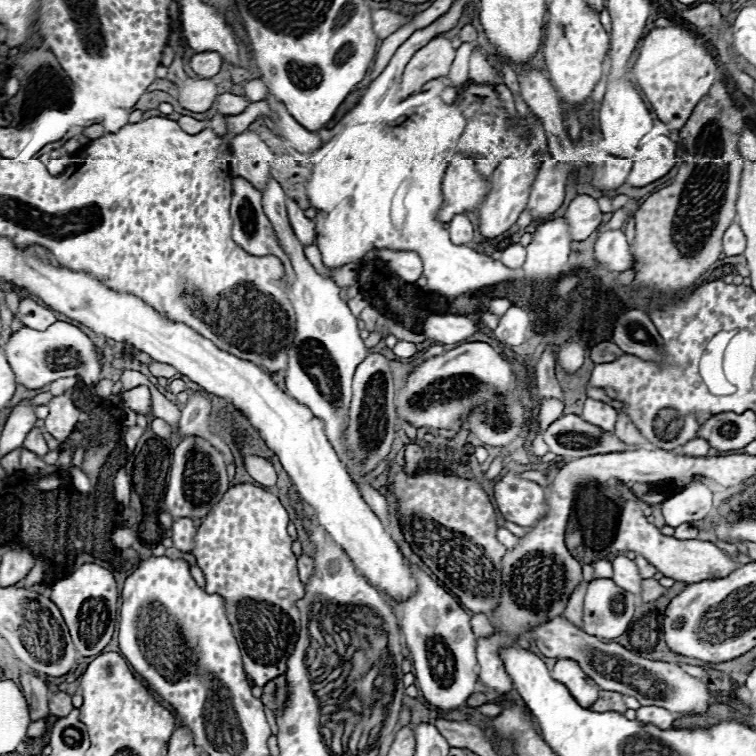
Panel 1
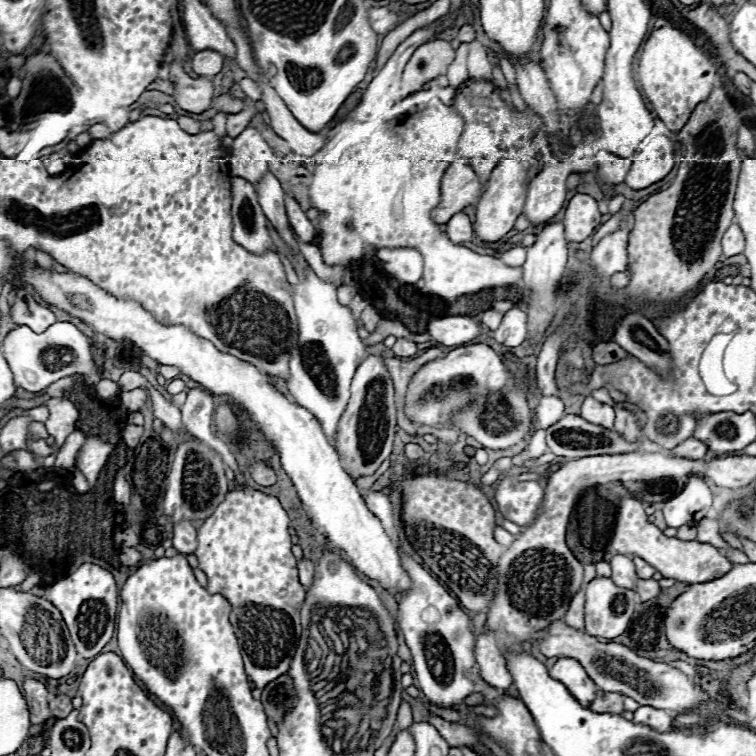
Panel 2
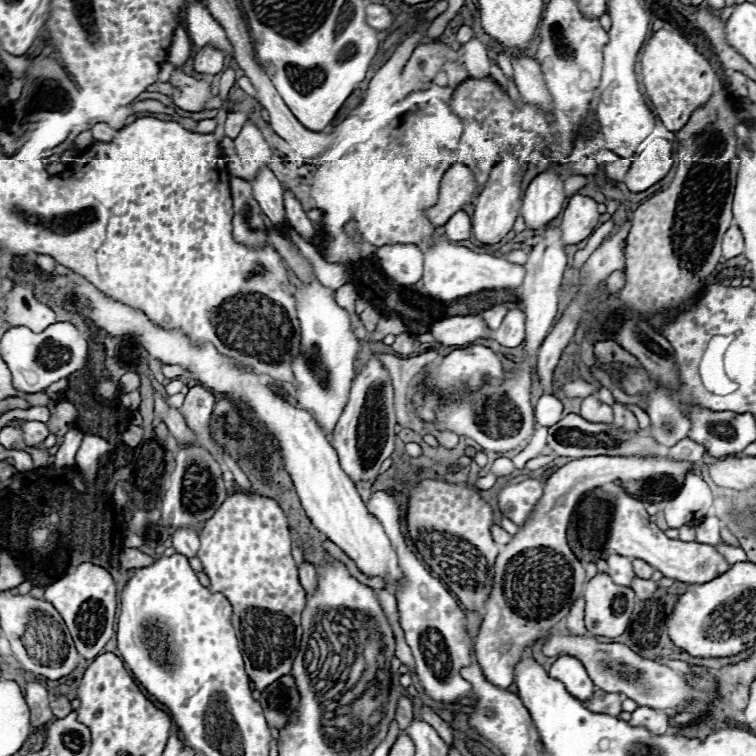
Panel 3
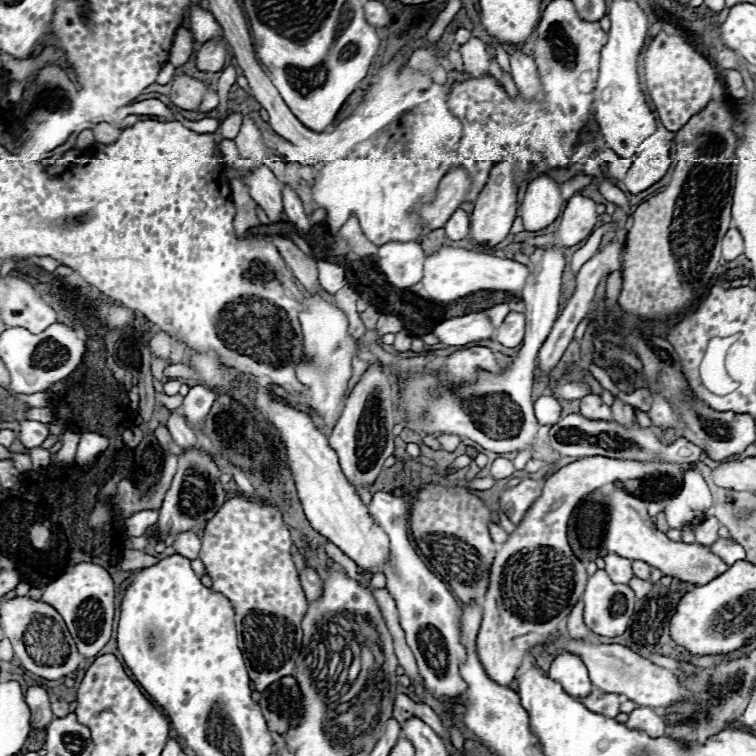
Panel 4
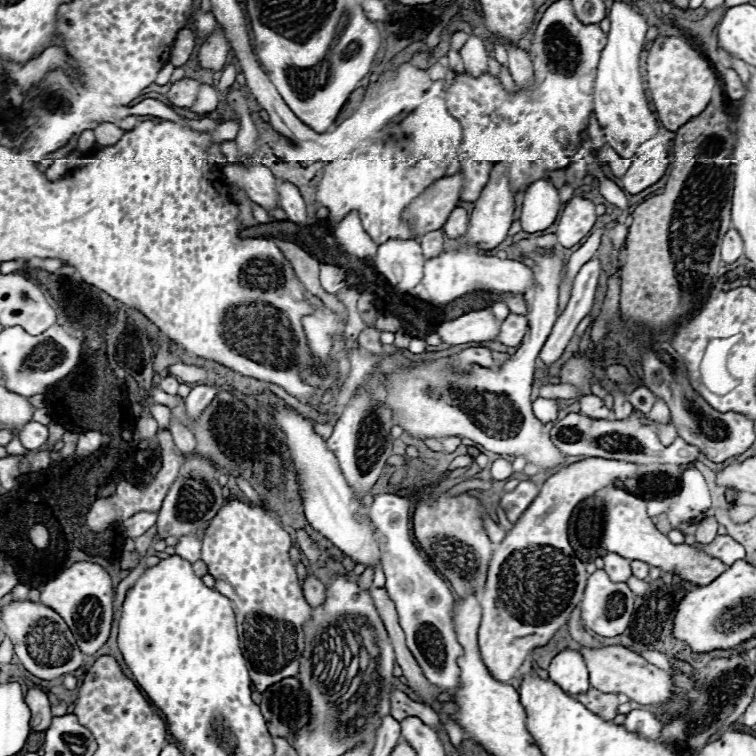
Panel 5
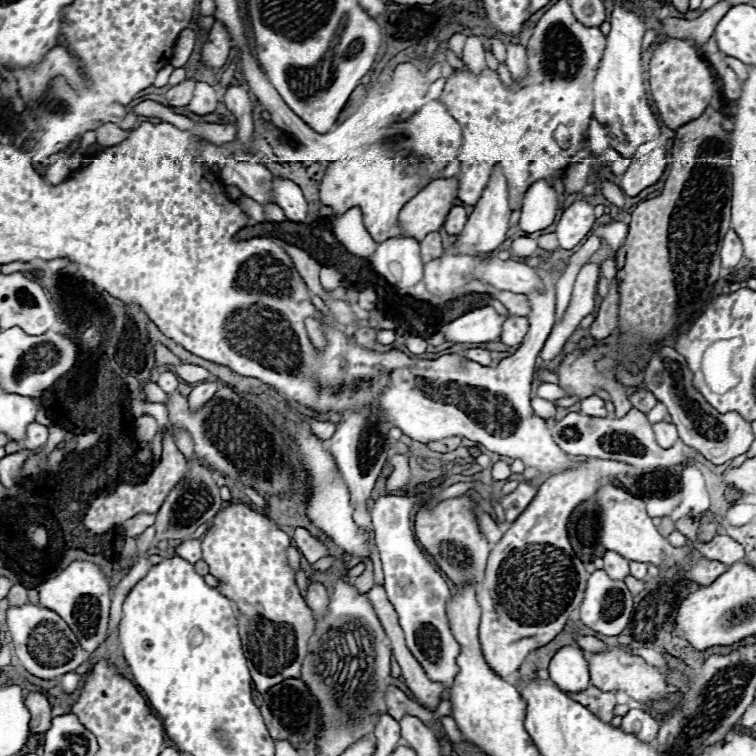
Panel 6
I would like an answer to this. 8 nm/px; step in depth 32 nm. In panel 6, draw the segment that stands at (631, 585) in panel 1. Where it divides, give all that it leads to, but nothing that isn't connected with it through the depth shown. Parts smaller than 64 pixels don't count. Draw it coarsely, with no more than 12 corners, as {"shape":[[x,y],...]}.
{"shape":[[606,550],[604,570],[614,580],[628,576],[628,560]]}

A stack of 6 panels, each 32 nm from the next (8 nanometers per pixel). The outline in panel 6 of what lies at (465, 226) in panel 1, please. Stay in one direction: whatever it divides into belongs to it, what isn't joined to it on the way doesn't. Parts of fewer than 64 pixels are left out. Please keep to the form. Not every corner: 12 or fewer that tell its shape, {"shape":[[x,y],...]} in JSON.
{"shape":[[454,206],[446,216],[444,230],[460,234],[466,220],[466,210]]}

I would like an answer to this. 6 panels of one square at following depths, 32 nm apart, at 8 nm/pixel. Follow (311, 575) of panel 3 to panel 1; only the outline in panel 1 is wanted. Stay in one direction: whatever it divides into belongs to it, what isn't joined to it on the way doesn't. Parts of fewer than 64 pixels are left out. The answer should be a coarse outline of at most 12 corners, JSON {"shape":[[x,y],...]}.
{"shape":[[302,554],[298,570],[302,584],[308,584],[314,560]]}

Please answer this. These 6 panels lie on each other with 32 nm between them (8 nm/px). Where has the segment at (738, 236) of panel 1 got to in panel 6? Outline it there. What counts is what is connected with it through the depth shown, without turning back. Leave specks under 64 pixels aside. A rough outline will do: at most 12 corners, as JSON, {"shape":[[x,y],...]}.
{"shape":[[728,230],[722,244],[722,268],[734,268],[742,258],[742,242]]}

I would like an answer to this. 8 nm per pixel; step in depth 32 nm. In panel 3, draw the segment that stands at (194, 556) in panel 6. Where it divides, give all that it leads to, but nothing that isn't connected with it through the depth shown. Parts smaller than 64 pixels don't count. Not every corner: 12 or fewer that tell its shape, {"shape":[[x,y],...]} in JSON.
{"shape":[[192,528],[174,534],[174,548],[186,558],[194,558],[200,540]]}

